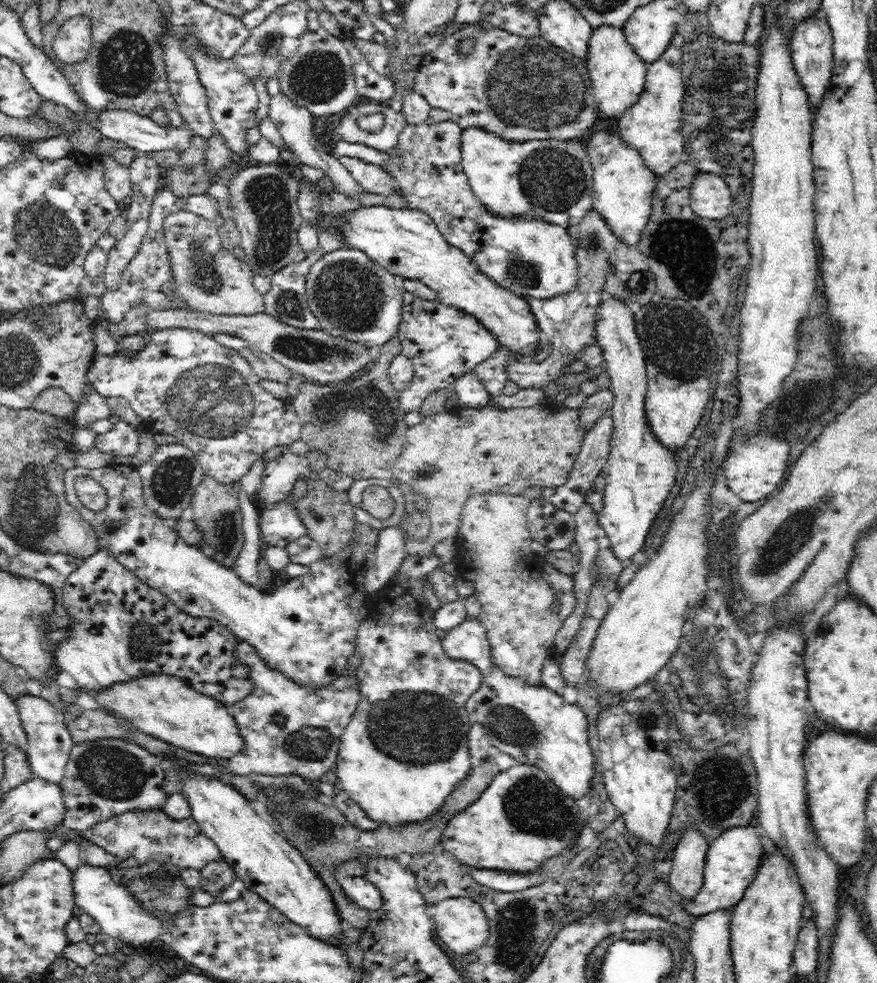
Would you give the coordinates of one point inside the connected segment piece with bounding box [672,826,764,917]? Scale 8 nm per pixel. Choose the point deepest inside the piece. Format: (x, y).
(732, 860)

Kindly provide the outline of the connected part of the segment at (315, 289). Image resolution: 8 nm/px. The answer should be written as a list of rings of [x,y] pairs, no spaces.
[[[339,249],[330,252],[327,256],[324,256],[321,260],[318,260],[312,268],[310,268],[308,277],[307,277],[307,302],[309,303],[311,312],[316,316],[316,319],[319,321],[320,329],[324,332],[331,334],[332,336],[344,337],[348,340],[354,342],[358,339],[360,344],[363,344],[366,348],[377,347],[380,349],[385,342],[388,342],[392,336],[397,334],[398,325],[401,324],[402,321],[402,308],[404,308],[403,302],[403,292],[404,289],[399,289],[396,287],[395,277],[387,272],[382,266],[372,262],[372,260],[368,259],[361,252],[357,252],[354,249]]]

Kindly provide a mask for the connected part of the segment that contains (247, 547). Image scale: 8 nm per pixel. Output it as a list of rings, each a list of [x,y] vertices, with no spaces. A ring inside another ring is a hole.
[[[240,481],[233,482],[232,487],[239,494],[239,507],[243,516],[243,542],[241,551],[236,557],[235,563],[231,566],[234,572],[242,579],[242,582],[252,586],[258,586],[258,565],[260,549],[265,545],[260,534],[259,515],[260,510],[246,492]]]

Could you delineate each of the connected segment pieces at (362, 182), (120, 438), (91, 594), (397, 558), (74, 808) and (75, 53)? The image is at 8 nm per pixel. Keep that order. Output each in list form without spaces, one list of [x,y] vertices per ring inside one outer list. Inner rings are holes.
[[[339,156],[337,159],[348,169],[348,172],[365,192],[384,196],[401,192],[398,181],[381,166],[349,156]]]
[[[114,419],[112,430],[95,437],[95,446],[102,452],[116,456],[135,451],[138,441],[137,428],[130,426],[124,420]]]
[[[105,548],[83,559],[68,575],[61,602],[73,623],[67,626],[67,635],[57,644],[53,656],[60,670],[71,674],[81,690],[99,691],[137,676],[162,673],[181,678],[190,688],[206,696],[214,696],[232,678],[232,662],[240,642],[237,636],[211,618],[196,618],[184,612],[159,590],[144,584],[134,572],[124,568]]]
[[[387,527],[379,531],[375,546],[374,568],[366,572],[366,590],[372,596],[390,584],[399,566],[407,555],[406,537],[398,527]]]
[[[100,738],[73,746],[60,784],[66,809],[64,825],[81,833],[123,812],[162,808],[169,795],[165,792],[166,775],[159,759],[144,747],[122,738]]]
[[[73,16],[58,29],[52,42],[57,59],[63,64],[86,60],[92,45],[91,22],[87,16]]]

